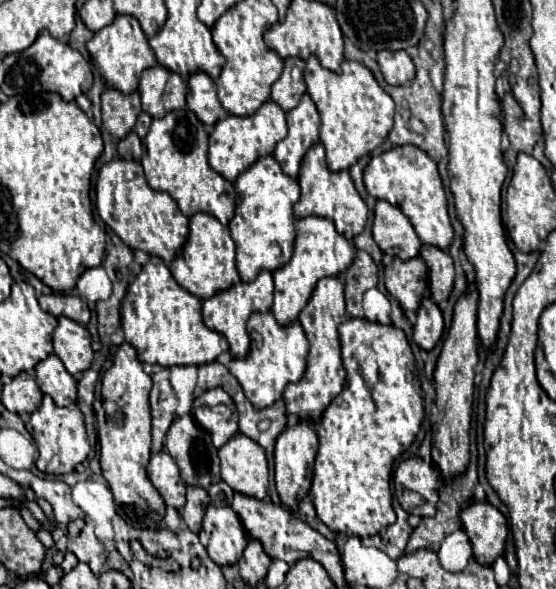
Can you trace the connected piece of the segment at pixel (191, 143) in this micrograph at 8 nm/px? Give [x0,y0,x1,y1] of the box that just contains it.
[142,108,236,226]

